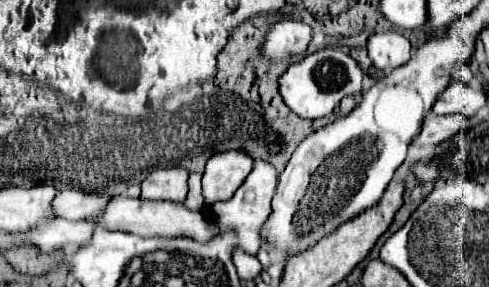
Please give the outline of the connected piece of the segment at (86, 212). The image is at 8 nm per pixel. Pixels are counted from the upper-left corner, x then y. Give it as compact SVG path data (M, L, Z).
M61 191L53 201L53 209L57 215L71 221L97 221L111 199L111 195L83 195L81 191Z

